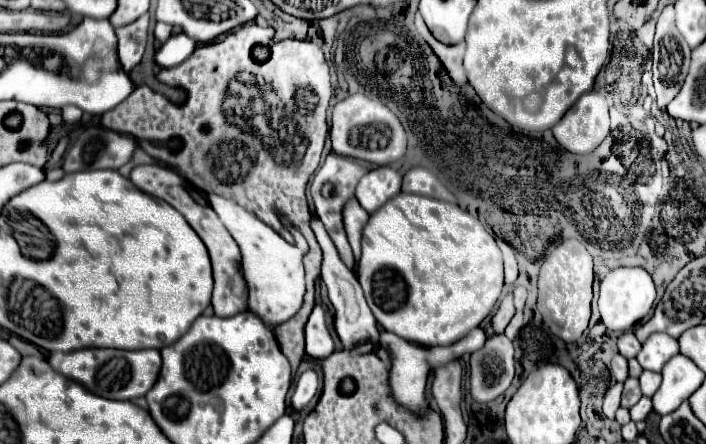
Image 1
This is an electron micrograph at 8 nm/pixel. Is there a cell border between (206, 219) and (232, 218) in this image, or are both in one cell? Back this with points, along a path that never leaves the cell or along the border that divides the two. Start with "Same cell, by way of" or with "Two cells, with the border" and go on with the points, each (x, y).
Two cells, with the border (205, 194), (211, 208), (217, 213), (225, 228), (231, 233), (237, 246), (239, 246), (241, 251), (241, 270), (247, 283), (248, 296)

